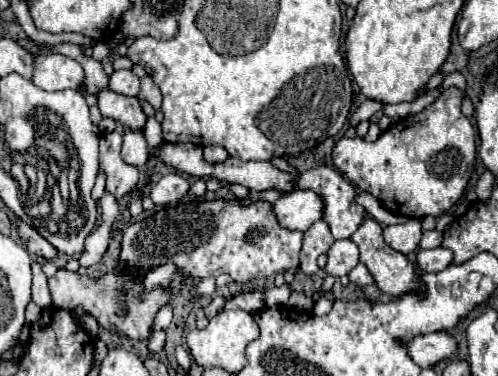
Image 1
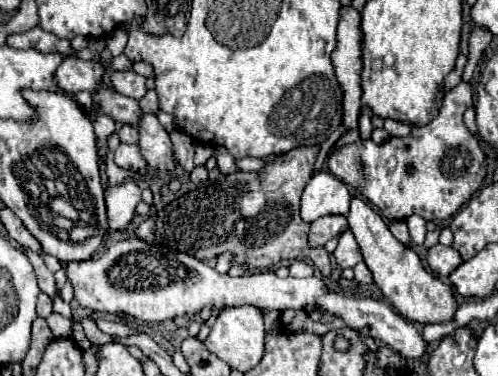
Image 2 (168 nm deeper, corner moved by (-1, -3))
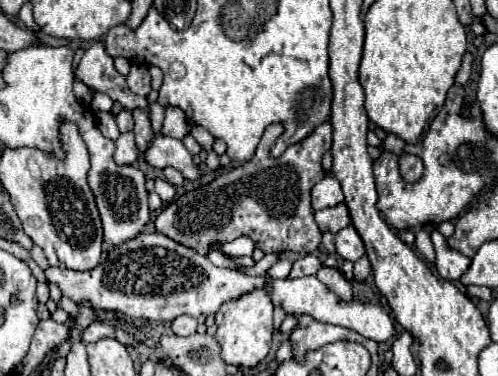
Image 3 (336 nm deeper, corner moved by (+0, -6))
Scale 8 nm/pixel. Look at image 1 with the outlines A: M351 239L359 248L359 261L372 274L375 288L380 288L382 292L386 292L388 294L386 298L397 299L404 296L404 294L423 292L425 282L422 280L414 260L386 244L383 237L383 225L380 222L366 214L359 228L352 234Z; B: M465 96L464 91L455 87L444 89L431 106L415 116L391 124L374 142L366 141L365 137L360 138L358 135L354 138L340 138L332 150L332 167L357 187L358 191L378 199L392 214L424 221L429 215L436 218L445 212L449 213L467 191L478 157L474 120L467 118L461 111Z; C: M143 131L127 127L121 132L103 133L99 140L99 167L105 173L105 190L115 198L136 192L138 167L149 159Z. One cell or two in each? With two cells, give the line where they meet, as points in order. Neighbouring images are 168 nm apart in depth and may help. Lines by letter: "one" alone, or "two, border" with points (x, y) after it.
A: one
B: one
C: two, border (122, 131), (120, 156), (127, 163), (137, 167)

